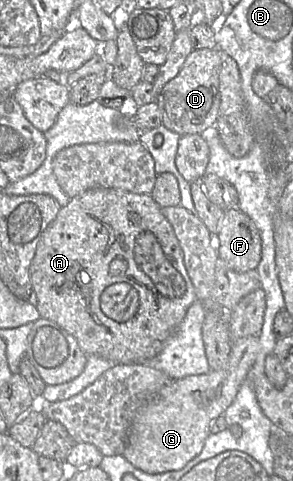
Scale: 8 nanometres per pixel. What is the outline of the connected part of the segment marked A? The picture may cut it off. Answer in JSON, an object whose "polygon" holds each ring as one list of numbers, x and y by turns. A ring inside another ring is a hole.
{"polygon":[[90,189,70,198,65,205,62,205,37,245,30,266,30,278,33,288,33,303,40,317,56,323,74,336,78,345,87,356,100,356,114,365,146,364,156,357,170,337,178,330,187,310,197,299,194,286,183,262,182,249,171,224,163,215,161,207,150,194,136,194,120,189]]}

